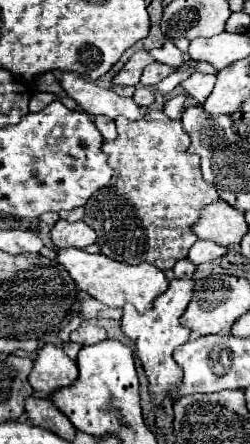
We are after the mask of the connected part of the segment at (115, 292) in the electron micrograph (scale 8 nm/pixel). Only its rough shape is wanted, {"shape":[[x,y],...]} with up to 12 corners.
{"shape":[[56,249],[76,285],[108,307],[140,313],[168,289],[150,263],[126,265]]}

